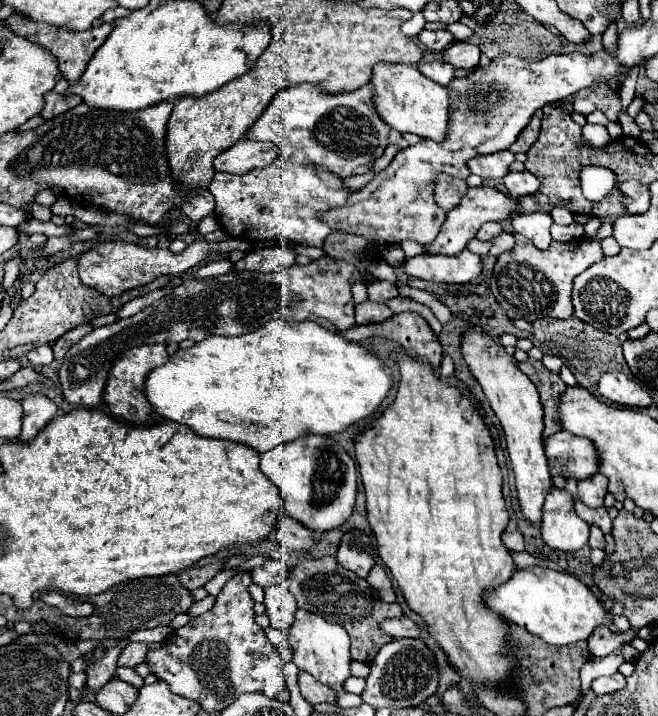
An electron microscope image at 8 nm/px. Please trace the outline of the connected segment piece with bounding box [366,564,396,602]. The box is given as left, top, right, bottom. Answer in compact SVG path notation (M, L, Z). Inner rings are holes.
M376 564L376 566L370 570L370 574L368 574L366 580L368 580L368 584L372 584L372 588L378 592L380 600L384 600L384 602L396 602L394 588L392 588L392 584L390 584L390 580L388 580L388 576L386 576L386 572L384 572L384 568L382 568L380 564Z

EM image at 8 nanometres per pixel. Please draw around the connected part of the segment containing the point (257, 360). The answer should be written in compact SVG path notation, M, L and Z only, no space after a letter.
M270 320L262 328L242 336L208 336L192 348L178 350L166 364L150 370L144 384L144 396L154 414L186 424L198 436L232 440L256 452L266 452L268 448L306 434L334 434L346 430L380 406L392 386L392 378L374 354L356 342L344 340L338 332L328 332L308 320Z

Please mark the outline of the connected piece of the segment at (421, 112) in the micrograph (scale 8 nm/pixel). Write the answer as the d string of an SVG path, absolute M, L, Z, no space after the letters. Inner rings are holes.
M376 64L372 68L372 80L370 84L374 86L374 96L372 102L376 104L378 116L398 132L412 132L420 138L430 138L430 140L444 140L446 134L446 98L448 90L426 76L422 76L416 66L406 66L406 64Z

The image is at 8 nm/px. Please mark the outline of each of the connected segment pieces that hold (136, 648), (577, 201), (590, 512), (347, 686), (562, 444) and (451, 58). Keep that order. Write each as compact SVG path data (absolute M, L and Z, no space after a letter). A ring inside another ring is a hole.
M130 642L130 644L122 650L122 654L120 654L120 658L118 658L118 666L130 666L130 668L132 668L132 666L144 662L148 650L150 650L148 644Z
M548 108L542 118L542 132L538 142L528 150L528 160L526 160L526 170L538 176L540 188L548 188L552 196L560 196L560 200L568 200L568 210L572 212L584 212L584 214L594 214L594 216L610 216L610 214L624 214L622 208L622 196L618 190L614 190L614 198L608 198L604 202L586 202L580 190L580 170L590 164L590 150L596 148L578 148L576 142L580 140L582 128L570 118L568 112L562 108Z
M576 500L576 512L584 522L588 522L590 526L598 526L604 534L612 532L612 520L606 508L588 508L580 500Z
M350 676L343 684L343 688L346 692L361 695L366 685L366 680Z
M562 430L544 438L544 450L552 476L584 480L598 472L598 452L586 438Z
M454 42L444 50L444 62L452 64L454 68L472 70L478 66L480 60L480 48L470 42Z

